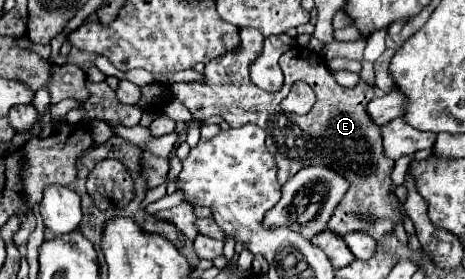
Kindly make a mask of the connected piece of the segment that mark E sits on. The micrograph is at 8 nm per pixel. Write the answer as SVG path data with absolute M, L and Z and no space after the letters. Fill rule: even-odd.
M240 29L240 45L206 65L206 83L174 83L174 99L182 101L195 119L220 115L230 127L242 127L248 123L262 127L266 131L268 151L274 155L278 167L280 185L310 165L322 165L342 175L350 183L350 189L336 205L328 229L340 237L350 231L366 231L380 243L394 233L396 225L404 223L404 211L398 195L392 191L390 175L394 161L384 153L382 127L376 125L366 111L376 87L362 79L350 89L338 85L320 55L312 51L308 53L304 47L296 45L280 57L284 87L278 93L266 93L248 77L248 65L260 55L264 39L258 29ZM295 81L306 81L316 91L316 103L306 115L290 115L280 109L280 101L288 95Z

